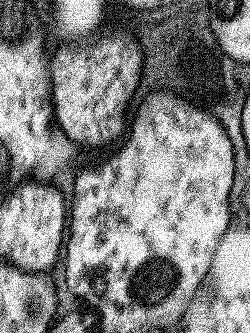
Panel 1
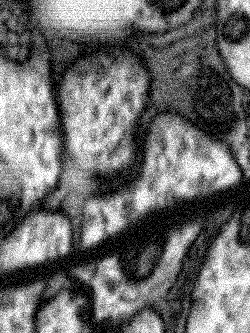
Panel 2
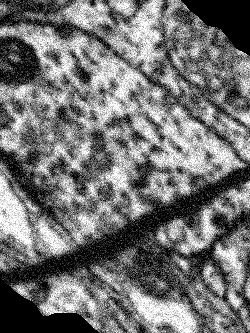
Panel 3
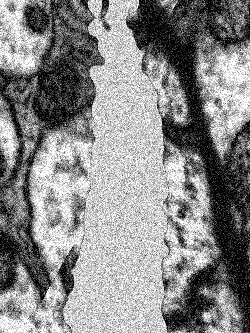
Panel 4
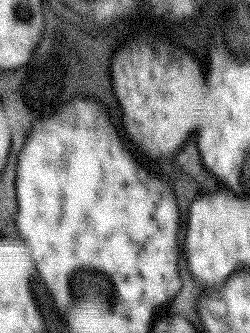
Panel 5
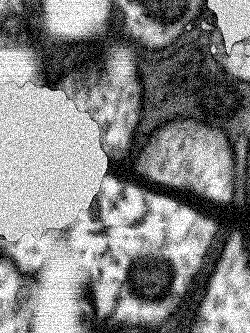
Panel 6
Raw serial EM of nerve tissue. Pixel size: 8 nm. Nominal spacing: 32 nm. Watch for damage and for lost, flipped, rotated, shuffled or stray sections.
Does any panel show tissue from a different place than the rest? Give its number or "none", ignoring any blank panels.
3

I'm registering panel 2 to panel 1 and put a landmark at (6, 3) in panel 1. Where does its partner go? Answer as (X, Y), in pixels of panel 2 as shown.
(11, 15)

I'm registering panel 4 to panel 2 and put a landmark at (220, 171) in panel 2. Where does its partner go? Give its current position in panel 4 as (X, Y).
(52, 154)

